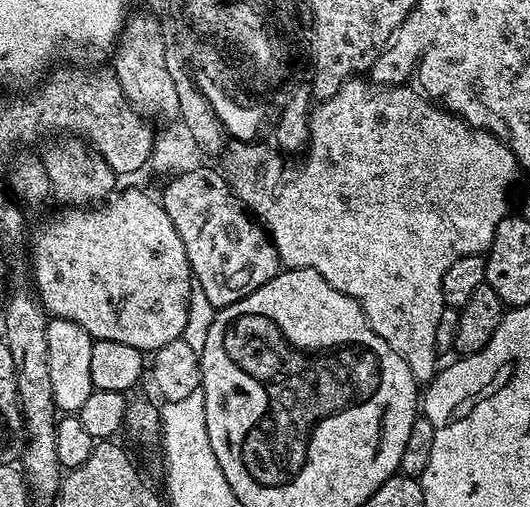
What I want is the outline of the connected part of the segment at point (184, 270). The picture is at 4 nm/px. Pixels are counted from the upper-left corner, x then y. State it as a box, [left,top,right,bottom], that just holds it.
[32,189,194,351]

